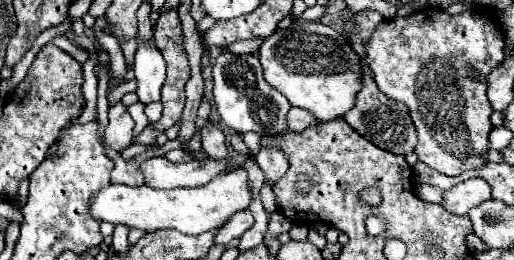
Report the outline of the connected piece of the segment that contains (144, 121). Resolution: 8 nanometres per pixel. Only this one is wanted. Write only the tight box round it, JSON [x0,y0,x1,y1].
[127,101,149,141]

